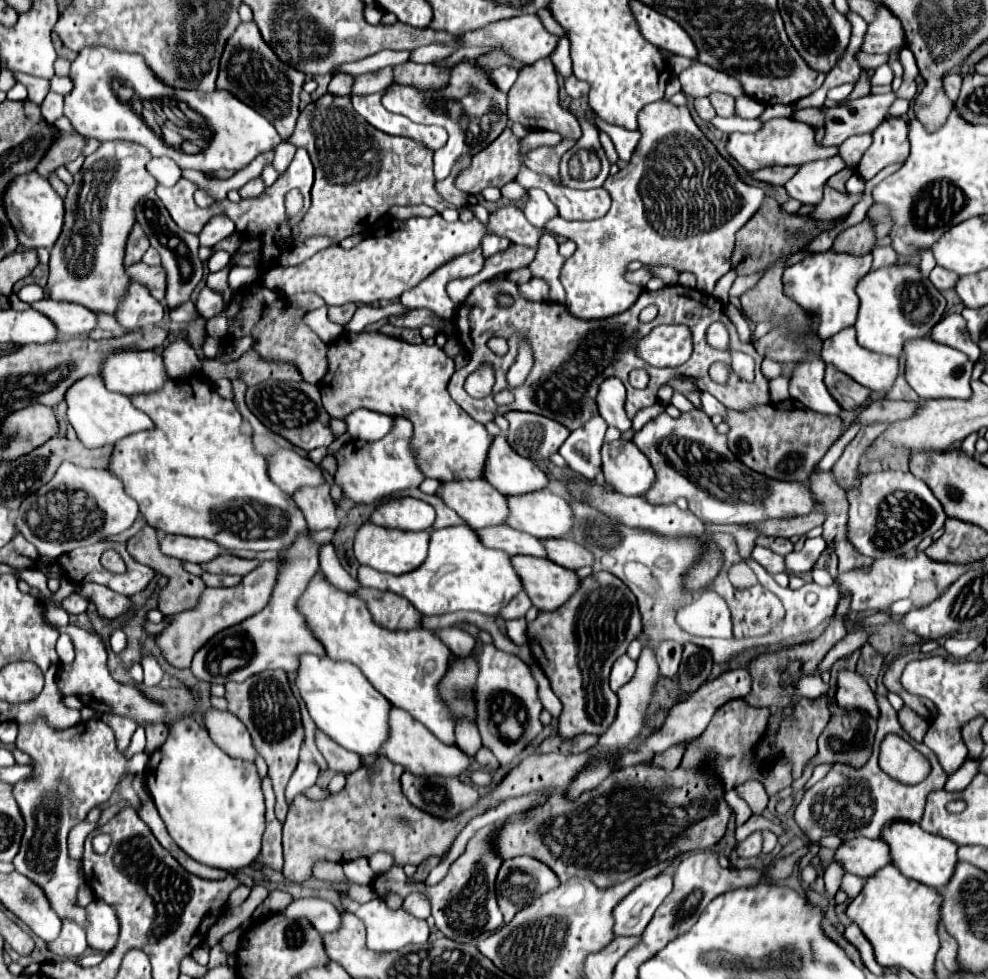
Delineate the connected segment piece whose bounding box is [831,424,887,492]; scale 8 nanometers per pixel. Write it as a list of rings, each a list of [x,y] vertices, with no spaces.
[[[873,424],[873,426],[861,426],[857,436],[847,444],[843,456],[835,462],[831,472],[835,476],[835,482],[847,492],[855,486],[859,486],[859,458],[865,452],[865,448],[887,428],[887,424]]]

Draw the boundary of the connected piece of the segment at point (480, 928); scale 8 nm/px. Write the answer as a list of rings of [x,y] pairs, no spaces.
[[[531,806],[523,812],[511,814],[505,820],[497,820],[497,822],[477,830],[475,836],[469,840],[467,850],[451,864],[447,876],[435,886],[429,886],[425,882],[411,882],[405,876],[403,868],[399,868],[399,866],[391,866],[387,872],[377,874],[375,880],[371,882],[371,886],[375,888],[375,892],[381,898],[391,892],[399,894],[401,898],[407,898],[413,892],[423,894],[431,902],[431,916],[435,918],[435,926],[447,938],[451,938],[455,942],[471,942],[485,932],[493,932],[503,924],[503,914],[501,914],[501,910],[497,906],[497,898],[495,898],[495,878],[497,878],[497,872],[501,866],[501,856],[495,850],[495,836],[507,822],[517,822],[517,820],[527,818],[527,812],[533,808],[535,806]]]

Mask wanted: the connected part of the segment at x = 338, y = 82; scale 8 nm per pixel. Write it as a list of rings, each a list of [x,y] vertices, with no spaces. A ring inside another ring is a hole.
[[[336,73],[333,75],[327,90],[329,93],[336,96],[347,95],[351,91],[353,82],[353,76],[345,73]]]

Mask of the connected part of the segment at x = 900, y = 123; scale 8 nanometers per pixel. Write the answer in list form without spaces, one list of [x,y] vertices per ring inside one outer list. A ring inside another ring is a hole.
[[[885,118],[873,130],[873,144],[863,154],[857,174],[863,180],[871,180],[881,168],[903,162],[909,156],[909,140],[907,140],[909,124],[903,118]]]

